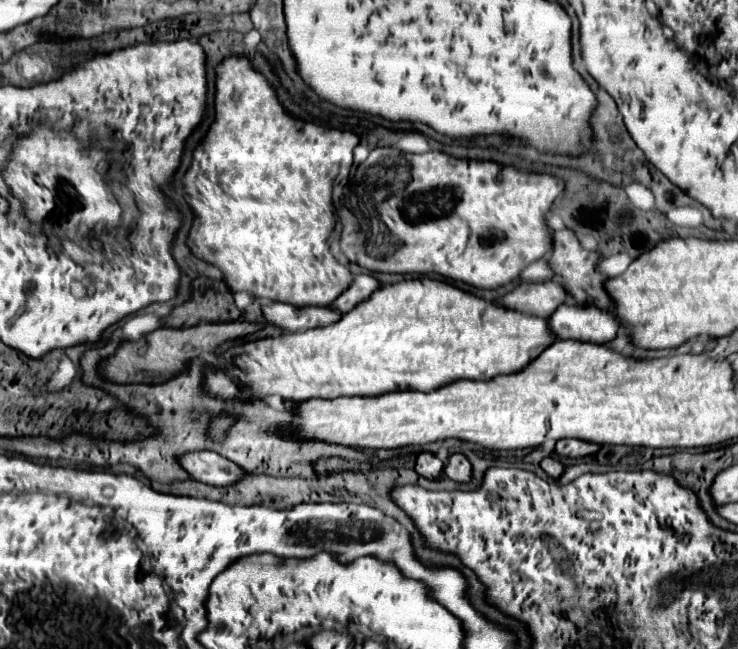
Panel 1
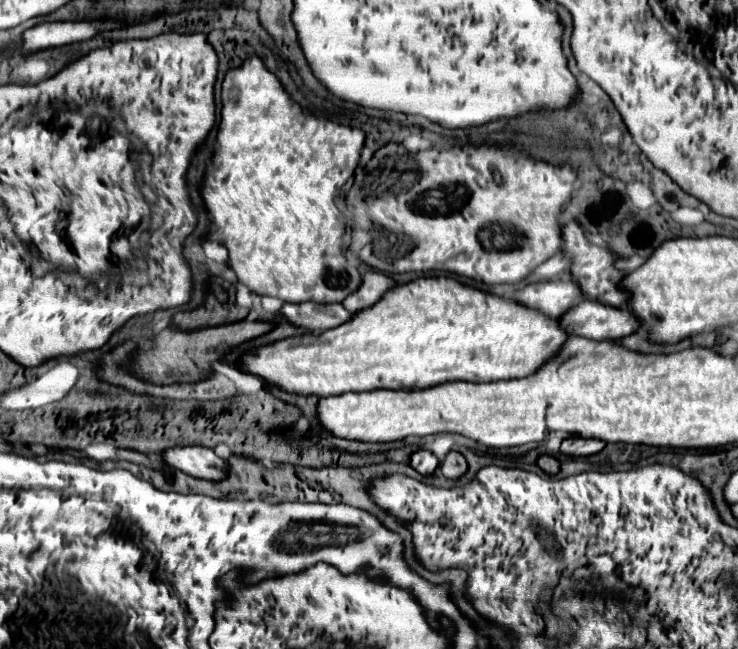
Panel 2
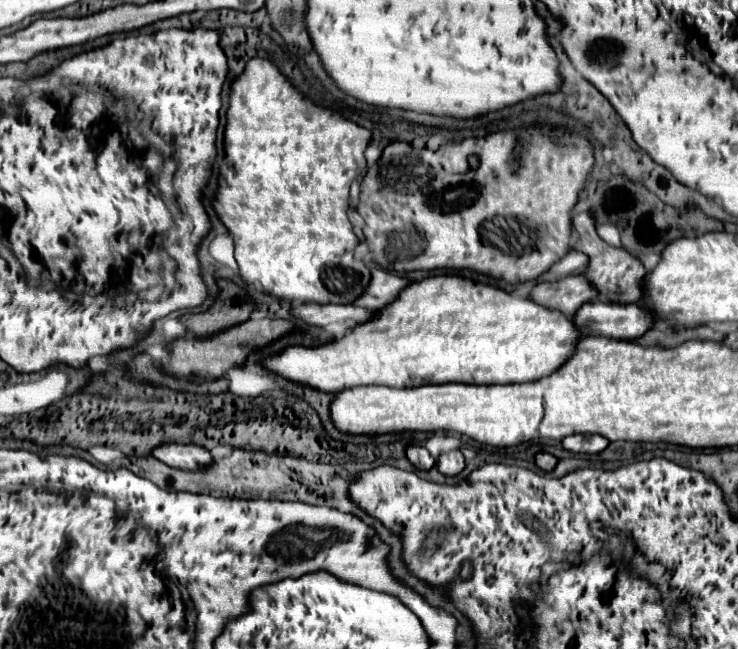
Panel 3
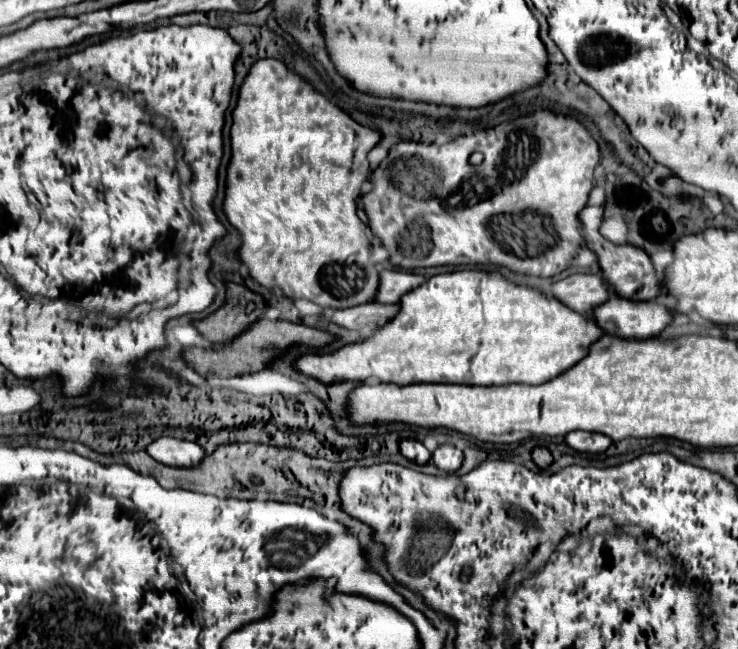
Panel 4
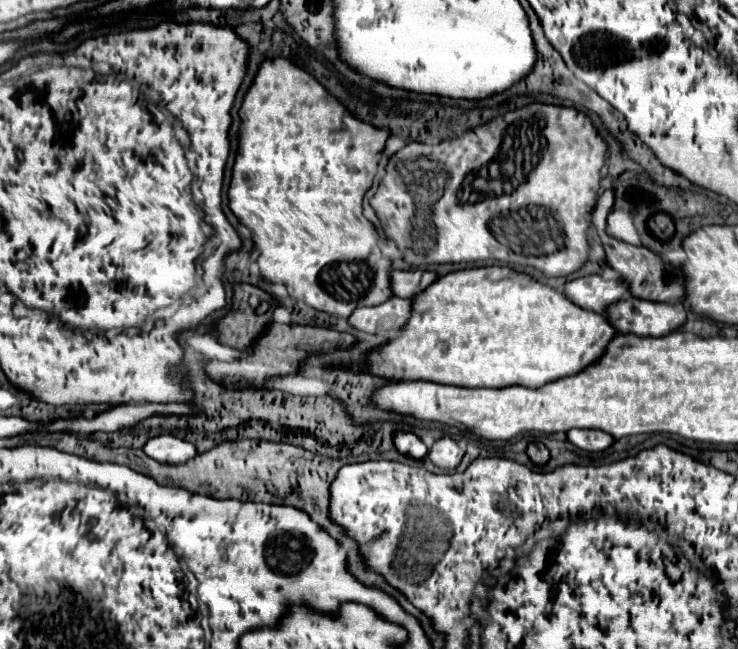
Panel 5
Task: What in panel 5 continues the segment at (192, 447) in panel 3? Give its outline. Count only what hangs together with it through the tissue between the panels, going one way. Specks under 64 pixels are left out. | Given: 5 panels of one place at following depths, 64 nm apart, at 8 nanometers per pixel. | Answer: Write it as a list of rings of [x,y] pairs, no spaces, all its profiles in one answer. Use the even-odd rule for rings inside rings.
[[[170,434],[150,438],[144,444],[144,452],[162,464],[184,464],[196,456],[196,448],[190,442],[184,442]]]

